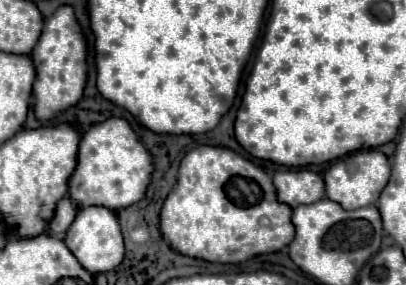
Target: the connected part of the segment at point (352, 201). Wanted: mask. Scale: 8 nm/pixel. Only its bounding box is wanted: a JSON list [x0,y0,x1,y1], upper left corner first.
[324,151,390,209]

